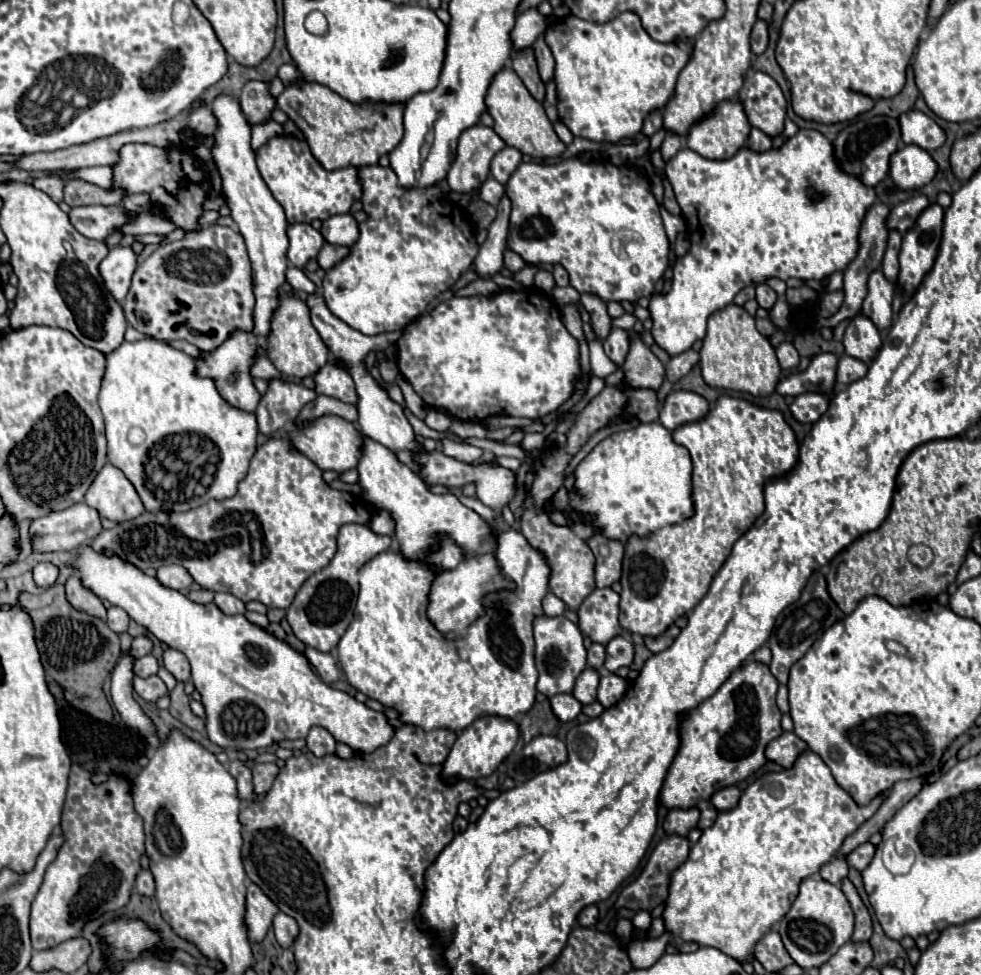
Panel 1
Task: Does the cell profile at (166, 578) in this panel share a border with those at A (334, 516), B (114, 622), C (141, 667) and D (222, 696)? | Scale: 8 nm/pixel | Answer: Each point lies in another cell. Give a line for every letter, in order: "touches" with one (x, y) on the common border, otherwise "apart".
A: touches (181, 566)
B: apart
C: apart
D: touches (168, 586)

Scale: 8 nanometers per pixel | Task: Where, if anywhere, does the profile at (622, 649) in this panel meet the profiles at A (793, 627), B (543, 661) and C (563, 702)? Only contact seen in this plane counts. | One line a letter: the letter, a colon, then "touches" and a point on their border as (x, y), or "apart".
A: apart
B: apart
C: apart

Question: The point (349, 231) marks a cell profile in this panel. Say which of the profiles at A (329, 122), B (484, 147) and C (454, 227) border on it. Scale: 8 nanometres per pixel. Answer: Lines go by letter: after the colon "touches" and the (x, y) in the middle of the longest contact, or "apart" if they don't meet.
A: apart
B: apart
C: touches (358, 236)

